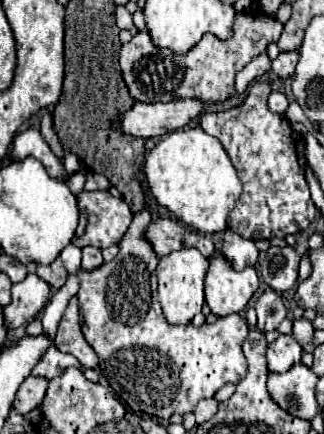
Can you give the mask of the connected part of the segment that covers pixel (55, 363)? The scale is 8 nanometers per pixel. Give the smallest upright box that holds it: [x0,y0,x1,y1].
[31,344,81,380]

